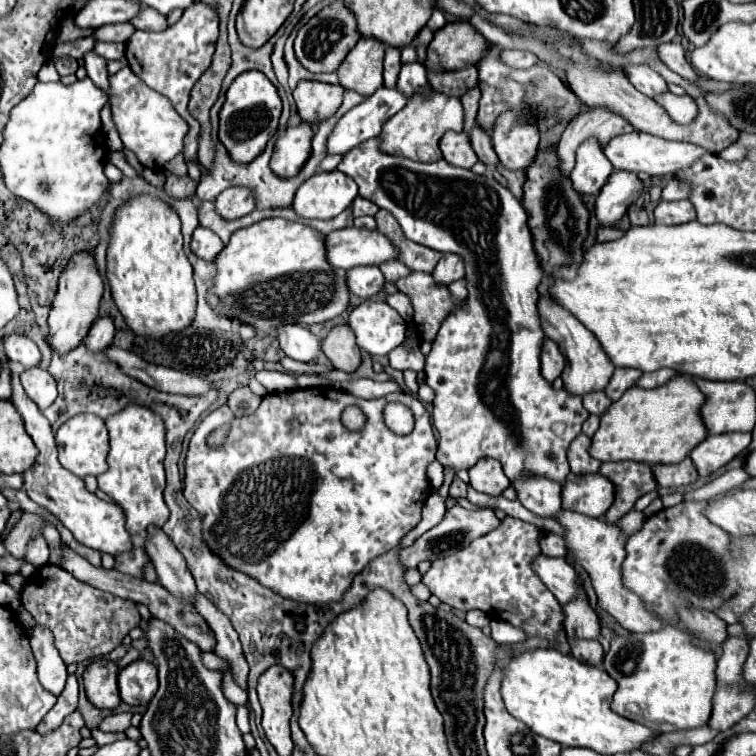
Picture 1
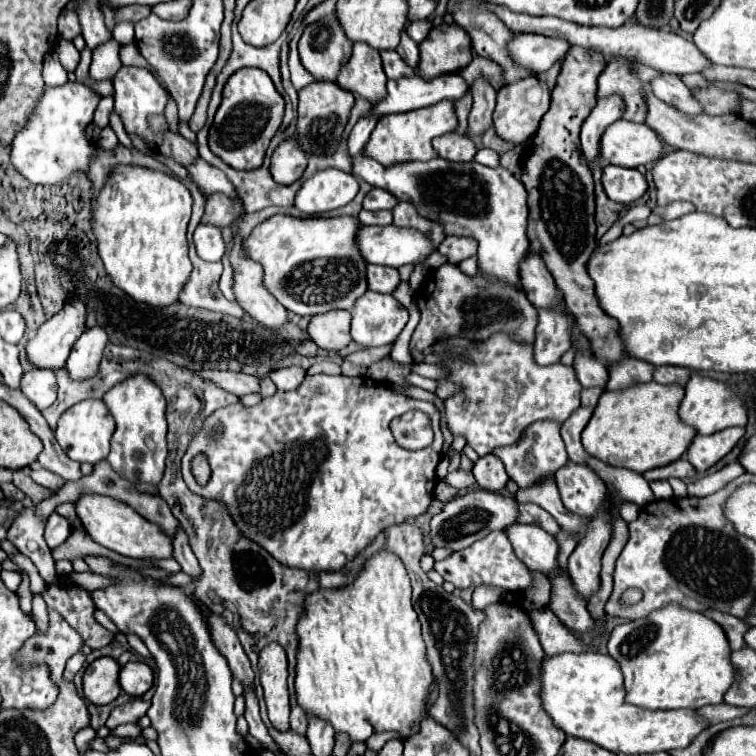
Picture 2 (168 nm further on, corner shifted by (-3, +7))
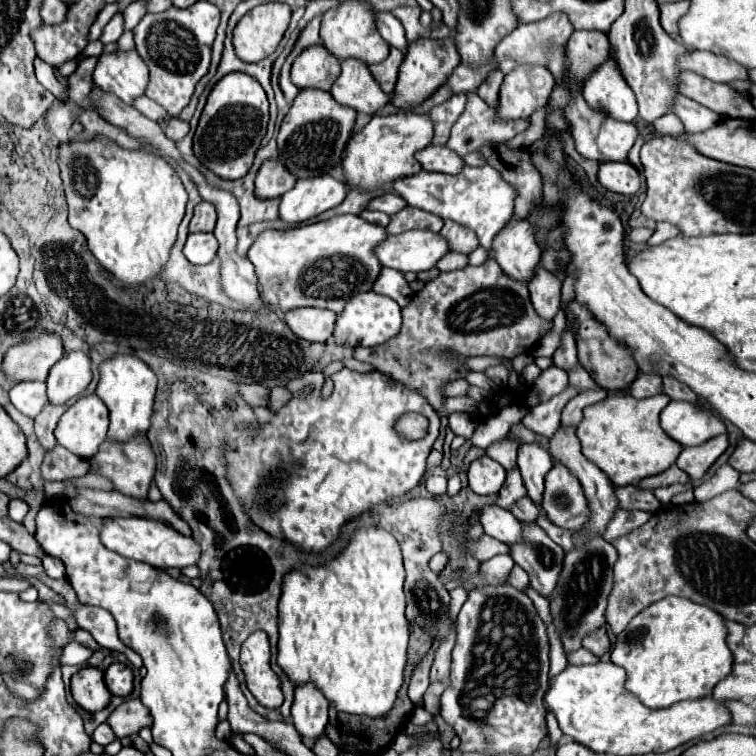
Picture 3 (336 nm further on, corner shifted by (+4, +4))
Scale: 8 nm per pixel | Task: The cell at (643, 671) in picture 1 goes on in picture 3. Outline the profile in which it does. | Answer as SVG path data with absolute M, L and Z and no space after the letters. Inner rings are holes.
M669 597L649 605L641 615L631 619L629 627L615 639L611 661L627 671L625 689L629 693L651 709L665 709L685 699L703 699L713 695L713 687L723 681L733 667L733 655L725 643L725 635L727 629L723 619L715 611L709 611L709 607L701 607L689 599Z

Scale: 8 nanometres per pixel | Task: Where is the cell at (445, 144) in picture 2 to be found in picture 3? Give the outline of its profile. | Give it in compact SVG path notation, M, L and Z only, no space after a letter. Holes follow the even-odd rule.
M429 145L417 151L417 161L423 165L425 171L437 171L449 175L457 175L465 167L463 159L447 145Z

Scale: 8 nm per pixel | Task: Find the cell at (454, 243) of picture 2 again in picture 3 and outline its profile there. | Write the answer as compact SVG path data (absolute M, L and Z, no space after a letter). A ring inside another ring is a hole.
M445 221L439 235L447 239L451 251L457 251L457 253L463 253L463 255L469 255L471 251L475 251L479 247L479 241L473 235L473 231L465 229L465 227L461 227L459 223L453 223L453 221Z

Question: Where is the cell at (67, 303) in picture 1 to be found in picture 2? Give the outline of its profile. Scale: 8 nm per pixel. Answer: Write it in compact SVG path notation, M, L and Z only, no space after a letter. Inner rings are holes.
M68 302L64 308L46 320L34 338L26 344L28 362L34 368L60 370L64 368L74 342L86 330L86 306L82 302Z

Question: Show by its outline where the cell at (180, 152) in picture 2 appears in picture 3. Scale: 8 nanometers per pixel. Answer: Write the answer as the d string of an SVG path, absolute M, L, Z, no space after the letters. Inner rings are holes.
M171 117L167 123L161 123L161 125L163 125L165 135L173 141L181 141L189 133L189 123L181 121L179 117Z

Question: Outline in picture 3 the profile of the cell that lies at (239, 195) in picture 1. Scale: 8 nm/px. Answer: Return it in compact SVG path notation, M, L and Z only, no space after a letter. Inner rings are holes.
M201 201L197 207L195 207L195 215L189 223L189 233L211 233L215 229L215 221L217 221L217 213L215 213L215 207L207 201Z

